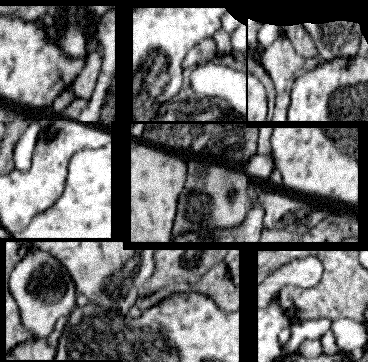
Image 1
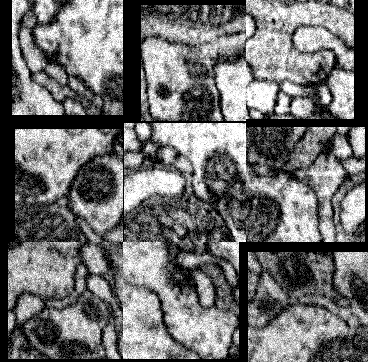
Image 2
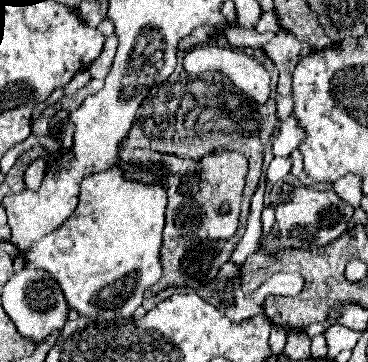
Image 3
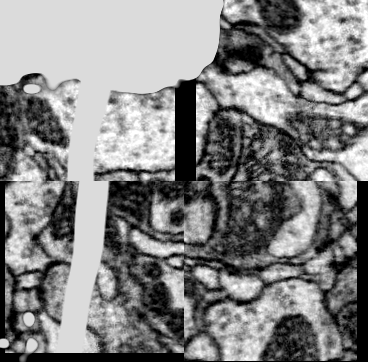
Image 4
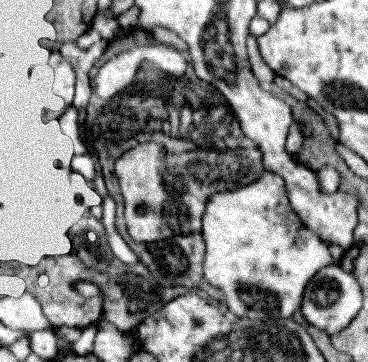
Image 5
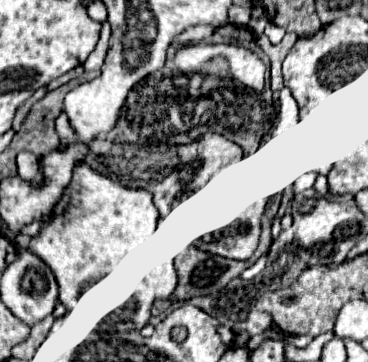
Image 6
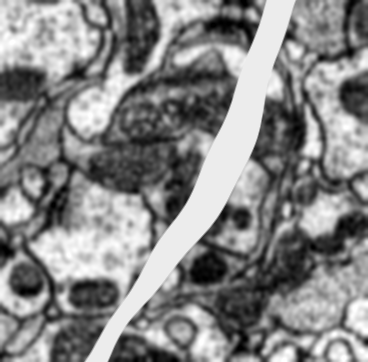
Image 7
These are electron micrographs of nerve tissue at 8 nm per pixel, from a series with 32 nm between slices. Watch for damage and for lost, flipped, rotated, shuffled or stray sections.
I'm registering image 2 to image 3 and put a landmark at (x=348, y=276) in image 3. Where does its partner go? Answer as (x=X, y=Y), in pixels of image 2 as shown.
(x=249, y=32)

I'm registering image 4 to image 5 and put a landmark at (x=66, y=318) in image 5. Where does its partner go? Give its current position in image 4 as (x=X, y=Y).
(x=52, y=300)

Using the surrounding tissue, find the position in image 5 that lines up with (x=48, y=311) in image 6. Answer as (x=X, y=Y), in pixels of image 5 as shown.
(x=312, y=318)

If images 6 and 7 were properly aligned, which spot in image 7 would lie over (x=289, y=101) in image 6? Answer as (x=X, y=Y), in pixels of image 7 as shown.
(x=311, y=120)

